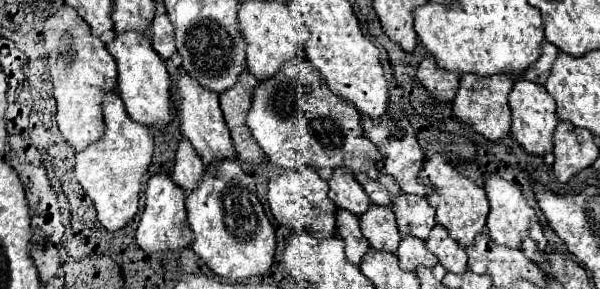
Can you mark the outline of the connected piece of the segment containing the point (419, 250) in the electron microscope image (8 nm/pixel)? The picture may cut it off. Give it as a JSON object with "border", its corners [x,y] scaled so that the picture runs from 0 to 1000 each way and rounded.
{"border":[[[672,820],[668,848],[662,862],[662,896],[668,910],[668,931],[692,945],[695,924],[722,931],[728,917],[728,889],[712,875],[708,841],[692,820]]]}

